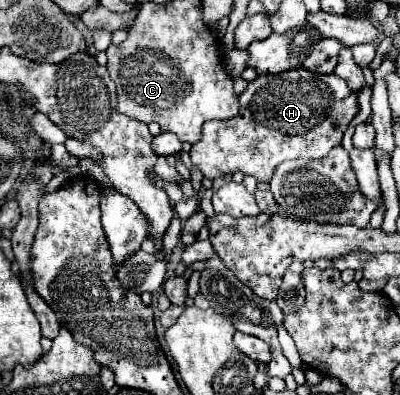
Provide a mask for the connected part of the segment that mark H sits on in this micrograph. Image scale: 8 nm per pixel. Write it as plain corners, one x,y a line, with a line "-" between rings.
304,67
290,69
276,75
258,75
248,83
246,91
240,95
240,113
226,121
206,121
202,127
202,139
192,145
190,161
202,171
206,179
214,179
220,173
234,173
236,169
244,175
256,177
256,181
270,181
274,169
286,159
320,159
326,157
332,147
340,145
346,125
358,113
358,97
348,89
346,81
338,75
312,73

